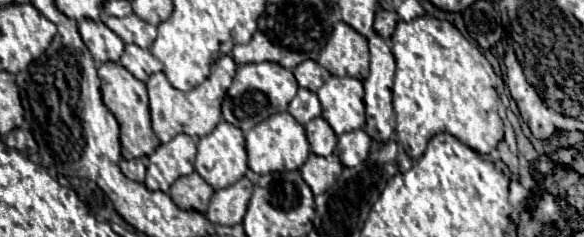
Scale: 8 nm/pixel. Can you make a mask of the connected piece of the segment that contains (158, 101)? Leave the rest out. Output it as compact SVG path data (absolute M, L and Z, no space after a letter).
M220 56L218 62L216 62L216 72L210 78L206 78L198 88L194 88L190 92L176 90L162 72L150 76L146 86L148 86L148 96L150 96L152 130L154 130L156 138L160 142L170 142L180 132L184 132L188 136L206 136L206 134L210 134L222 118L220 104L226 96L226 90L232 84L234 74L236 74L234 60L230 56Z

